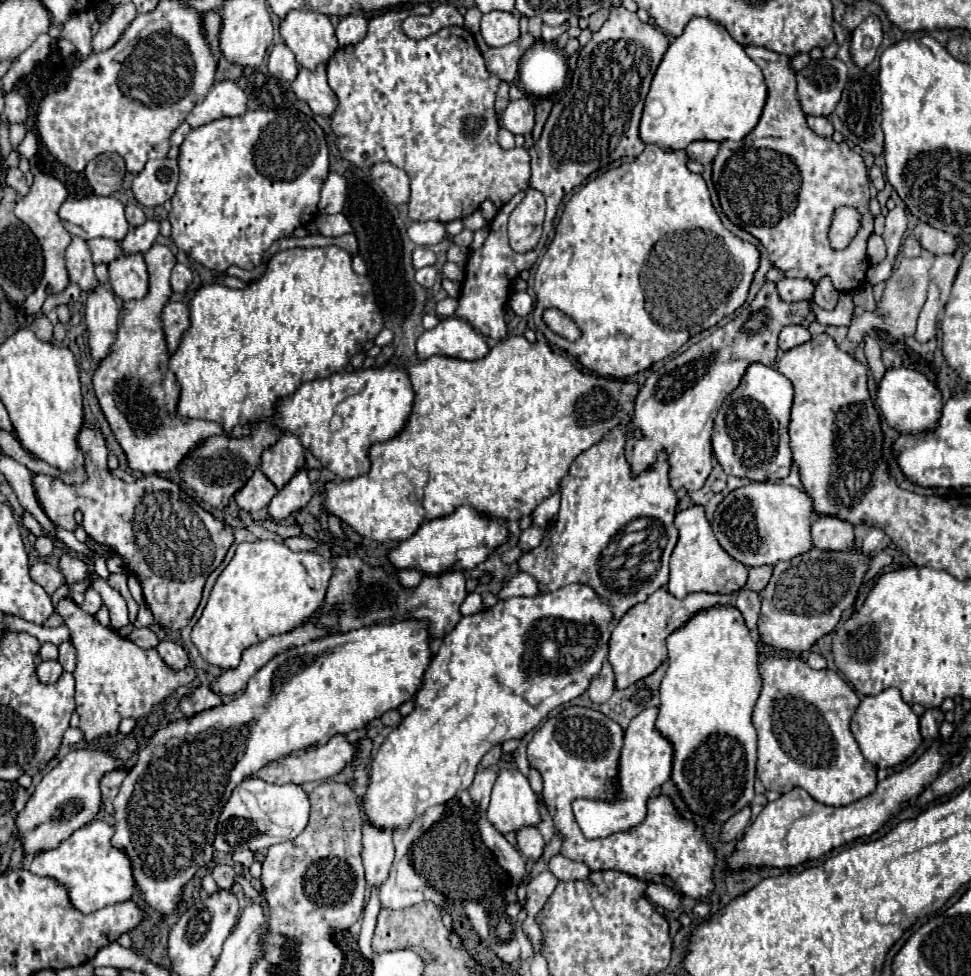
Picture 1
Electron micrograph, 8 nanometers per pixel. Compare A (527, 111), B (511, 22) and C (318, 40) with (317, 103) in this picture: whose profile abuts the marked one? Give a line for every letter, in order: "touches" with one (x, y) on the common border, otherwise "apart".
A: apart
B: apart
C: touches (312, 68)

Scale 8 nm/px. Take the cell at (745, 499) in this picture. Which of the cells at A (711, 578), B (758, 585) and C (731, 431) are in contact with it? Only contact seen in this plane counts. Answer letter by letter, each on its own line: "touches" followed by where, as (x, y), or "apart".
A: touches (725, 549)
B: touches (761, 565)
C: touches (766, 481)

